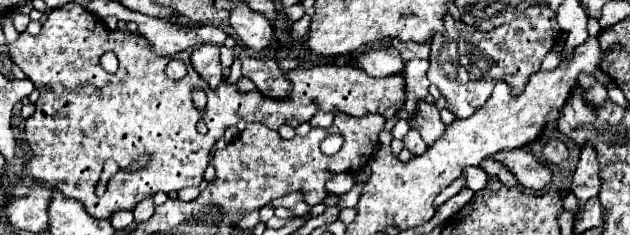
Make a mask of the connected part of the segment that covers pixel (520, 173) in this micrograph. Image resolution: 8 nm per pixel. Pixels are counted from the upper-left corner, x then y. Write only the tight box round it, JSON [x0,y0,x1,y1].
[491,150,551,190]

